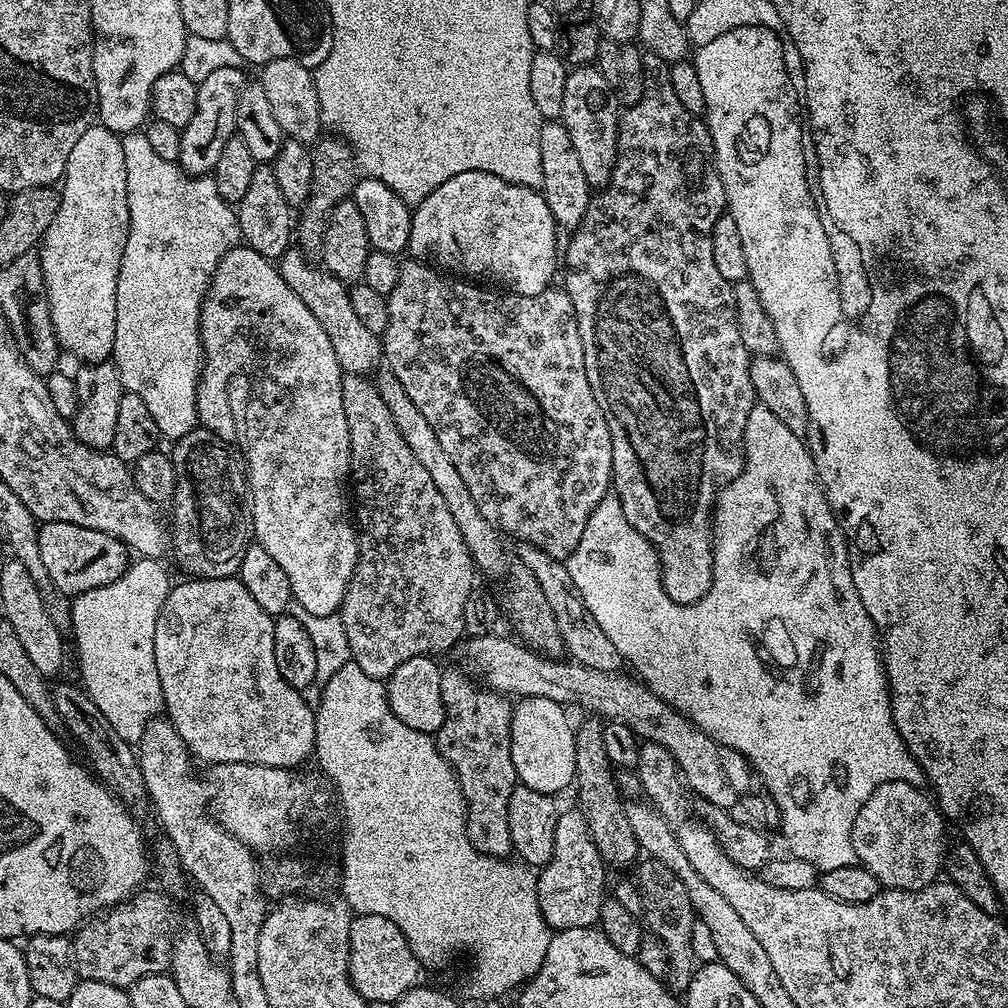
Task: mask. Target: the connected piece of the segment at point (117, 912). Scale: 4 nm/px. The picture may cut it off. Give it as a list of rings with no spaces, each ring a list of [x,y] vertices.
[[[141,891],[139,894],[123,900],[115,908],[109,908],[95,918],[83,923],[71,937],[72,960],[76,964],[76,975],[80,980],[106,982],[115,988],[125,990],[132,987],[138,978],[158,976],[169,971],[172,962],[172,919],[176,912],[172,909],[172,900],[160,892]]]

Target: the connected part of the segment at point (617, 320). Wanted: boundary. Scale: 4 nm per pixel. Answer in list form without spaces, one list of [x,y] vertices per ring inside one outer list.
[[[645,51],[643,57],[644,71],[648,79],[644,97],[634,107],[623,109],[620,118],[620,147],[612,171],[612,182],[593,195],[586,210],[586,218],[582,218],[580,225],[569,235],[572,237],[568,240],[568,249],[565,252],[563,249],[562,252],[562,287],[574,306],[578,334],[582,338],[586,378],[590,378],[590,390],[594,390],[594,398],[598,398],[598,406],[610,430],[612,488],[615,496],[622,502],[622,514],[626,514],[626,522],[630,522],[630,526],[634,526],[634,530],[638,530],[642,538],[646,538],[655,546],[660,559],[662,586],[666,594],[679,604],[693,604],[701,600],[712,585],[712,513],[716,497],[722,489],[734,482],[738,474],[742,474],[746,422],[750,418],[750,410],[758,401],[754,382],[750,382],[750,354],[738,334],[732,285],[726,278],[722,278],[722,274],[718,274],[714,267],[712,231],[714,222],[718,222],[718,218],[725,215],[728,199],[722,186],[722,178],[716,173],[708,126],[701,117],[690,114],[690,110],[686,110],[686,106],[678,102],[668,81],[665,60],[649,51]]]

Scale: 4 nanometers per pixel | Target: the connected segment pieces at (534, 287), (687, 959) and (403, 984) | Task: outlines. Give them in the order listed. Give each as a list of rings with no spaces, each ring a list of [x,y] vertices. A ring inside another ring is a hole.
[[[463,172],[462,174],[454,174],[454,178],[442,182],[442,186],[438,186],[421,204],[415,205],[406,252],[411,259],[431,262],[437,269],[443,270],[445,273],[455,274],[460,278],[471,278],[476,282],[487,282],[489,285],[499,286],[501,289],[517,296],[533,296],[534,294],[542,294],[542,290],[549,288],[553,283],[552,275],[555,272],[557,275],[558,248],[556,252],[556,235],[558,235],[558,229],[554,214],[550,214],[550,206],[546,206],[543,195],[537,189],[511,184],[489,172]]]
[[[644,858],[635,865],[634,871],[636,871],[634,879],[642,894],[643,923],[646,925],[647,931],[651,935],[657,936],[662,942],[662,946],[666,946],[668,955],[667,987],[676,994],[687,993],[692,981],[692,974],[698,967],[694,950],[691,949],[691,934],[697,920],[696,911],[692,905],[692,895],[686,890],[682,879],[678,878],[678,874],[673,869],[664,866],[662,862]]]
[[[382,914],[353,915],[348,977],[354,990],[358,990],[364,1000],[395,1005],[402,994],[421,983],[420,971],[422,965],[419,955],[410,950],[402,930],[398,930],[390,918],[382,918]]]

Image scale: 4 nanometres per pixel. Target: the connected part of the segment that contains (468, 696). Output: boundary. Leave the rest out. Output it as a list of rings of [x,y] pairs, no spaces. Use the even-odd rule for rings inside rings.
[[[445,667],[440,673],[444,721],[434,733],[434,739],[444,755],[445,765],[452,769],[464,791],[470,842],[479,852],[500,858],[513,851],[508,821],[510,794],[518,783],[514,758],[510,754],[513,701],[457,668]]]

